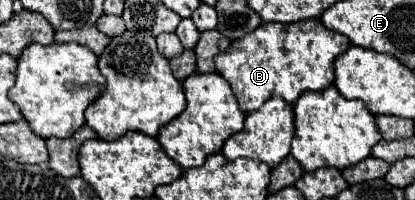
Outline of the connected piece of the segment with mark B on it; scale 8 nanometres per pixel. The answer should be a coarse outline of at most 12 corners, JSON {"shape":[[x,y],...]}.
{"shape":[[263,22],[215,68],[249,114],[329,88],[347,36]]}

